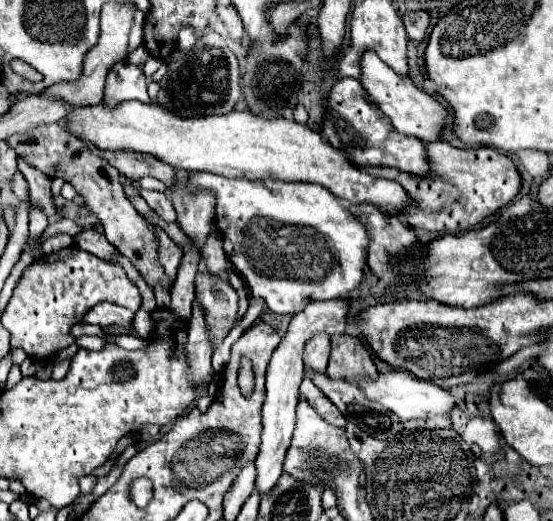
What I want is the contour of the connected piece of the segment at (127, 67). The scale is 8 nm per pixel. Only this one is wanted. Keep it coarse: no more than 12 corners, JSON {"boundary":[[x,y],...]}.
{"boundary":[[127,60],[107,76],[105,104],[151,102],[145,74]]}

